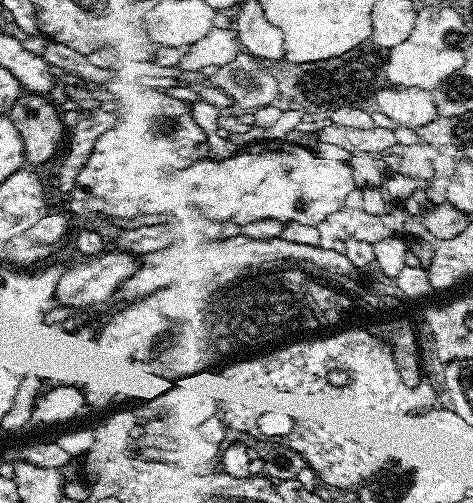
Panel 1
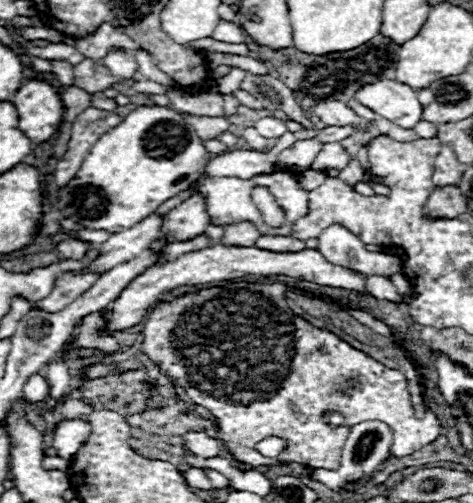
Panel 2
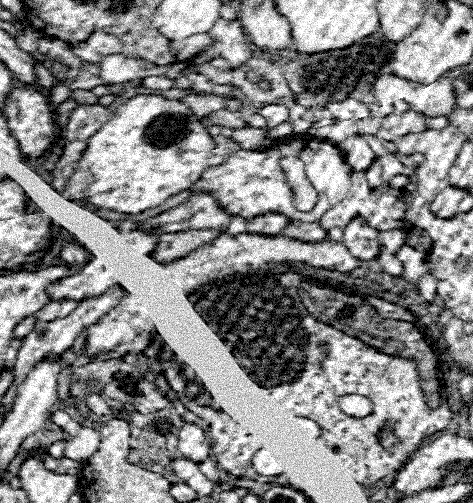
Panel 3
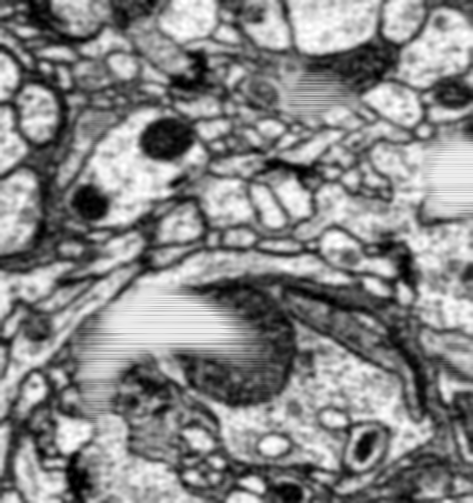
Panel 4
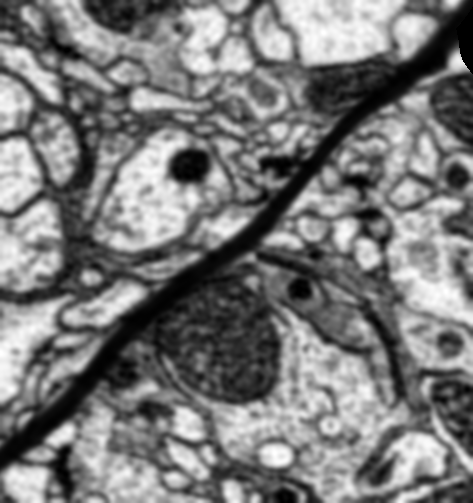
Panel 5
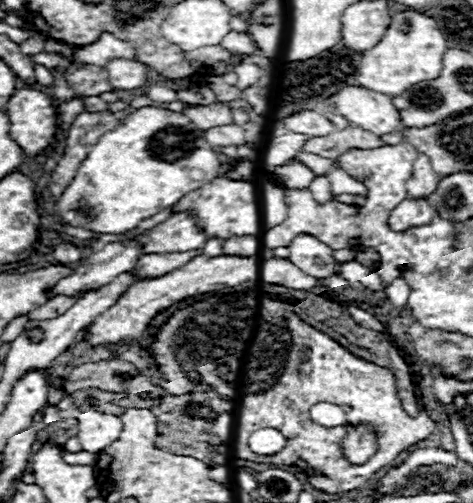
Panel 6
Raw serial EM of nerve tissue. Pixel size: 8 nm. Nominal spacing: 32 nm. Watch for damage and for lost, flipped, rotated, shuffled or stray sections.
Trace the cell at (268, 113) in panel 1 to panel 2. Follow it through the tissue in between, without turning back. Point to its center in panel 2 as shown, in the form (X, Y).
(269, 128)

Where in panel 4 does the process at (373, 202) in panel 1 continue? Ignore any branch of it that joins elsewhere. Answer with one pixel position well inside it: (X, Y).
(351, 179)

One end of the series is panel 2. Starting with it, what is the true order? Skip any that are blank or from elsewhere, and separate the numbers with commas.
2, 4, 6, 3, 5, 1

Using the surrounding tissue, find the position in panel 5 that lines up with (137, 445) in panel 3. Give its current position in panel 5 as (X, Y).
(124, 429)

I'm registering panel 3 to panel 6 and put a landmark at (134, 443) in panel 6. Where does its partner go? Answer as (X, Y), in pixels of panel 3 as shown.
(111, 454)

